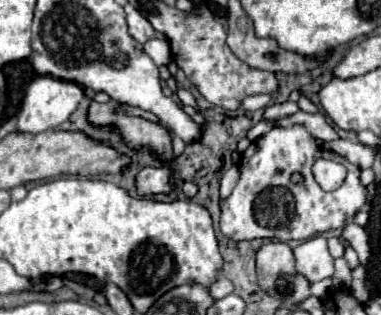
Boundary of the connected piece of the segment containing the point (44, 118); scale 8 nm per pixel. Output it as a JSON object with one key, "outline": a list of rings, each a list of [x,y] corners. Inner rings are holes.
{"outline":[[[48,75],[36,77],[26,89],[26,97],[24,97],[24,105],[22,105],[20,115],[18,115],[16,131],[18,133],[42,133],[42,131],[50,131],[50,129],[58,127],[74,113],[82,95],[84,95],[82,87],[74,85],[72,81],[58,81],[58,79],[48,77]]]}

